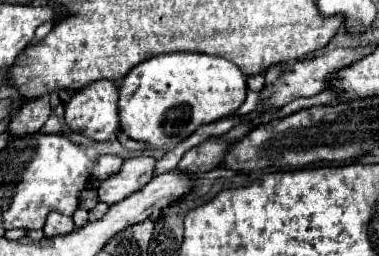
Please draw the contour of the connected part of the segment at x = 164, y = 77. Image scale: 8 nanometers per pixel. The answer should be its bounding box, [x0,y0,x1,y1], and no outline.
[118,52,248,148]

